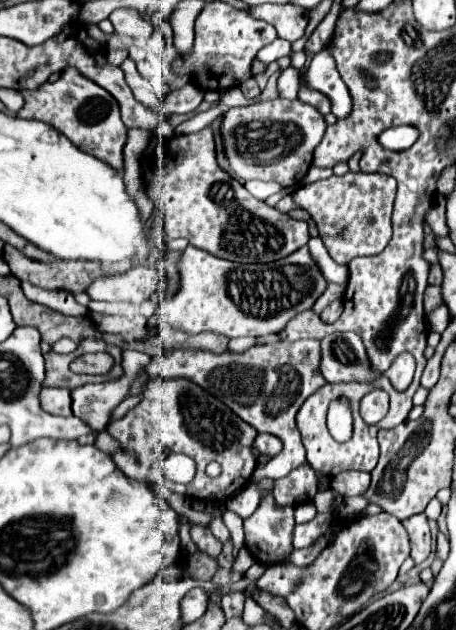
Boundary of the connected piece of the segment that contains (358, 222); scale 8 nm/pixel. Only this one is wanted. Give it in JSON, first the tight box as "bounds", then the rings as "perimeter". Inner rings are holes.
{"bounds":[293,173,397,265],"perimeter":[[[349,173],[343,177],[329,177],[293,191],[295,203],[309,211],[317,223],[319,237],[323,239],[335,263],[347,265],[353,257],[376,255],[388,245],[393,229],[391,209],[397,193],[397,183],[381,173]]]}

